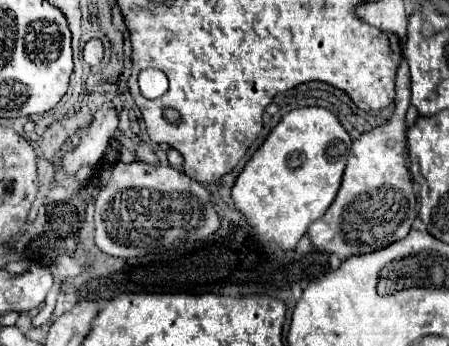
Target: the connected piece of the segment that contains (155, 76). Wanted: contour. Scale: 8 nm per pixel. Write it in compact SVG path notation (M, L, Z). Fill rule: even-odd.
M145 69L138 76L142 95L148 99L156 99L167 91L167 77L158 69Z

